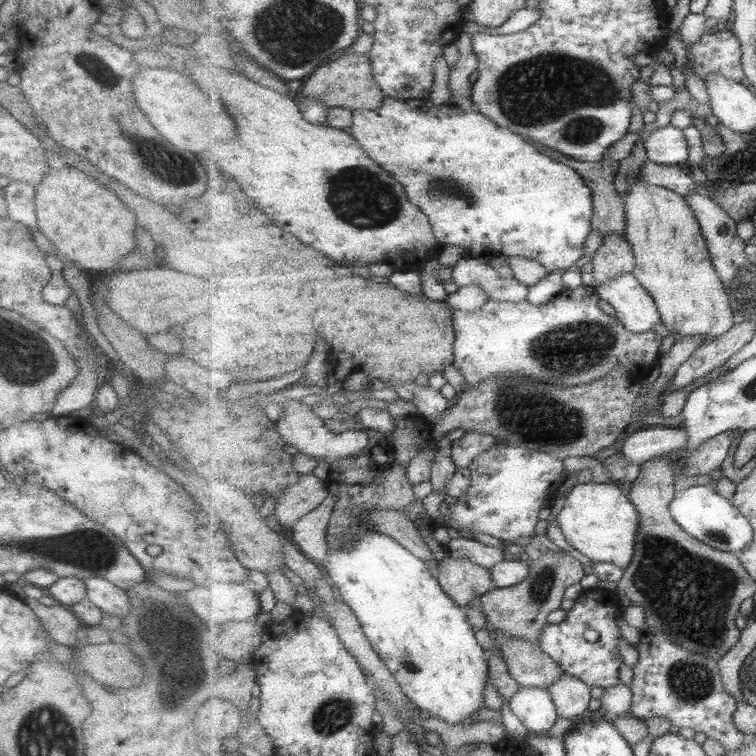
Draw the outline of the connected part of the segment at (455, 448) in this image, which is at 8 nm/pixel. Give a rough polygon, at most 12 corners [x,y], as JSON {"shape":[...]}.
{"shape":[[466,432],[452,442],[456,466],[469,467],[495,448],[491,434]]}

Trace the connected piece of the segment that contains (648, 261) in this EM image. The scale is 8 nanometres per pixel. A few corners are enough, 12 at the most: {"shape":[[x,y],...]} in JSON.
{"shape":[[637,180],[633,274],[666,328],[703,344],[734,310],[683,195]]}

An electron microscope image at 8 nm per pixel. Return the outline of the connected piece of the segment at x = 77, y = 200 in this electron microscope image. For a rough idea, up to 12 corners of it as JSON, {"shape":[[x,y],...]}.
{"shape":[[79,170],[35,186],[37,230],[93,275],[133,252],[135,216]]}

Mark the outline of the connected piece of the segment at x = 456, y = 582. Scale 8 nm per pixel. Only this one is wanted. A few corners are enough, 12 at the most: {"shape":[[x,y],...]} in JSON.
{"shape":[[451,554],[437,578],[461,607],[496,589],[490,570]]}

